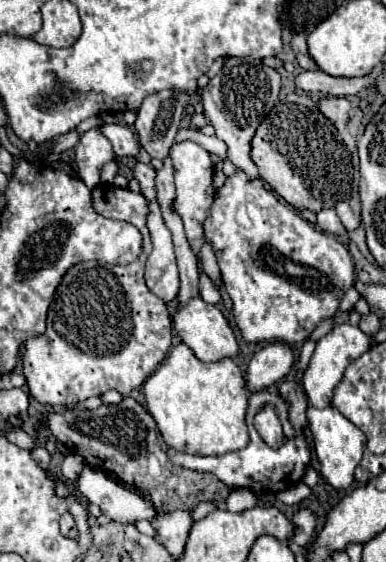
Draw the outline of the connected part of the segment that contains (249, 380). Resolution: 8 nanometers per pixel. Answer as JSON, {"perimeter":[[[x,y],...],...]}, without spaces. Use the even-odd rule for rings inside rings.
{"perimeter":[[[272,342],[258,350],[248,364],[246,372],[246,388],[250,392],[258,392],[260,388],[268,388],[282,380],[294,366],[296,356],[290,344]]]}

